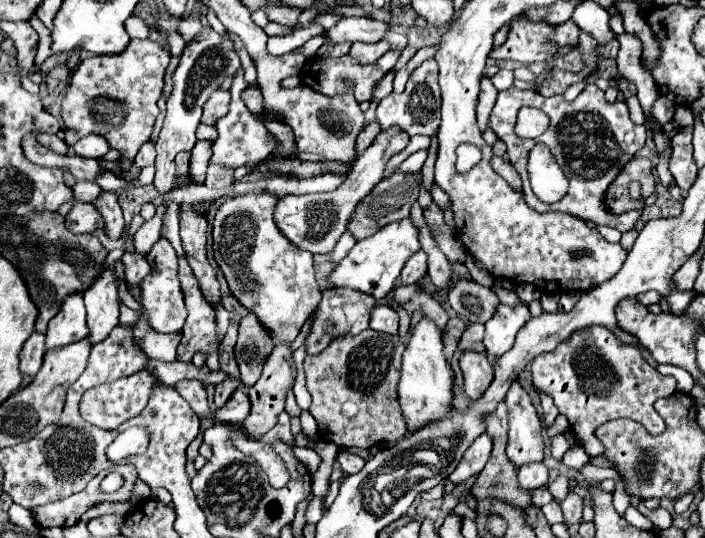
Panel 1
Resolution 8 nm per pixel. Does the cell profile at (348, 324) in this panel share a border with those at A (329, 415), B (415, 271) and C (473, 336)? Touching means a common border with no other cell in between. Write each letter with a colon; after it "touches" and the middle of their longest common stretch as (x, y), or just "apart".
A: touches (336, 338)
B: apart
C: apart

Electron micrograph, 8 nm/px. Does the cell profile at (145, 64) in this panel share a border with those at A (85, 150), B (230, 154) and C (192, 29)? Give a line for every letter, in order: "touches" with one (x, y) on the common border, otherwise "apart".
A: touches (99, 135)
B: apart
C: apart

